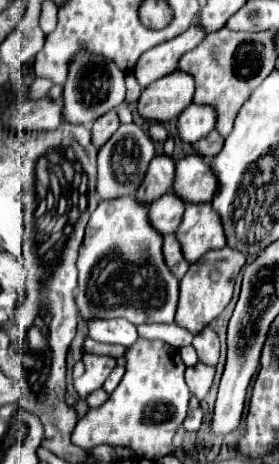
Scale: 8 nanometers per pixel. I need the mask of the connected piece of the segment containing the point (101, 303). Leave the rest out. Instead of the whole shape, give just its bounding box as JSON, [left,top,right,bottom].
[76,195,178,325]

